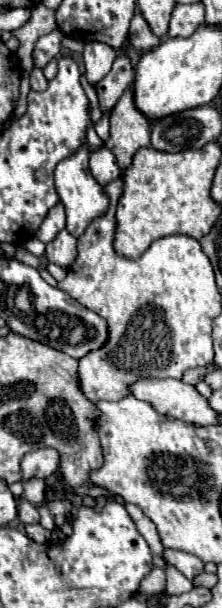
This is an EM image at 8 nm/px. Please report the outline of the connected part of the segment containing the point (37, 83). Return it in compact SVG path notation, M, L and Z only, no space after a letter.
M38 67L32 69L32 73L30 73L30 87L34 91L44 91L44 87L48 87L48 81L46 81L42 69L38 69Z

